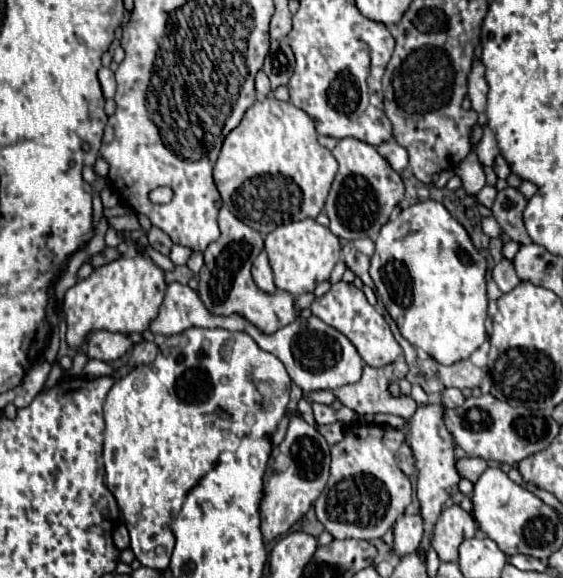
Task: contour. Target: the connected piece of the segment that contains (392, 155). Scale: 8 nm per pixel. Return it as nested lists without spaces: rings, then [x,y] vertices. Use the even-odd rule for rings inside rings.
[[[394,140],[382,142],[382,144],[378,146],[378,152],[390,162],[390,166],[392,166],[396,172],[400,172],[400,170],[404,170],[404,168],[408,166],[408,152],[406,152],[398,142],[394,142]]]

